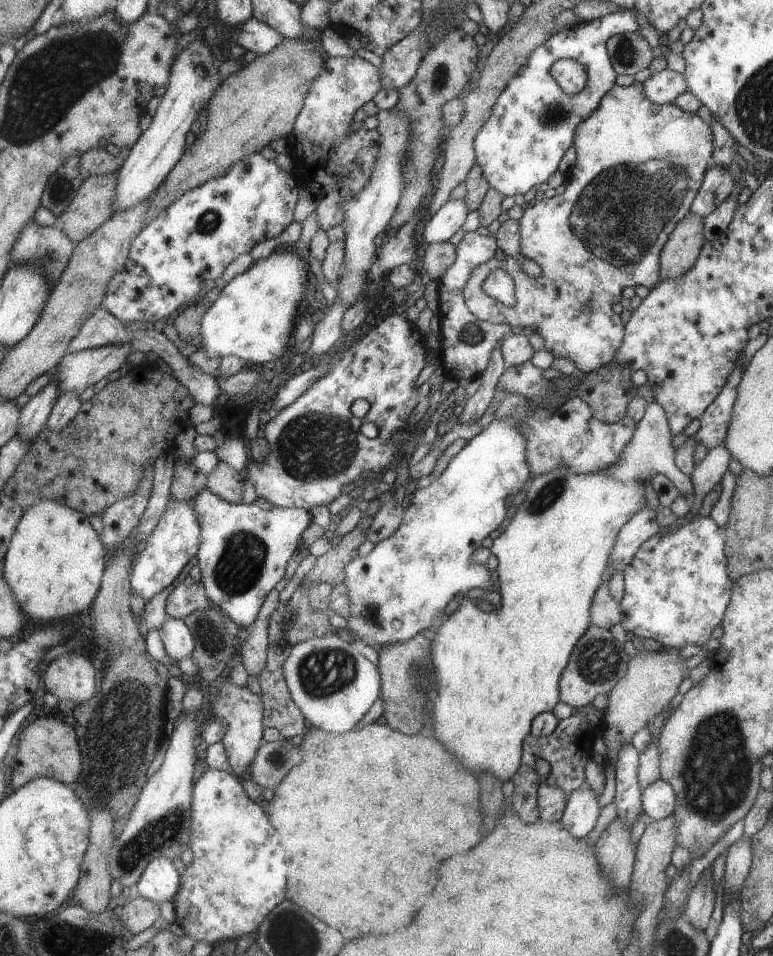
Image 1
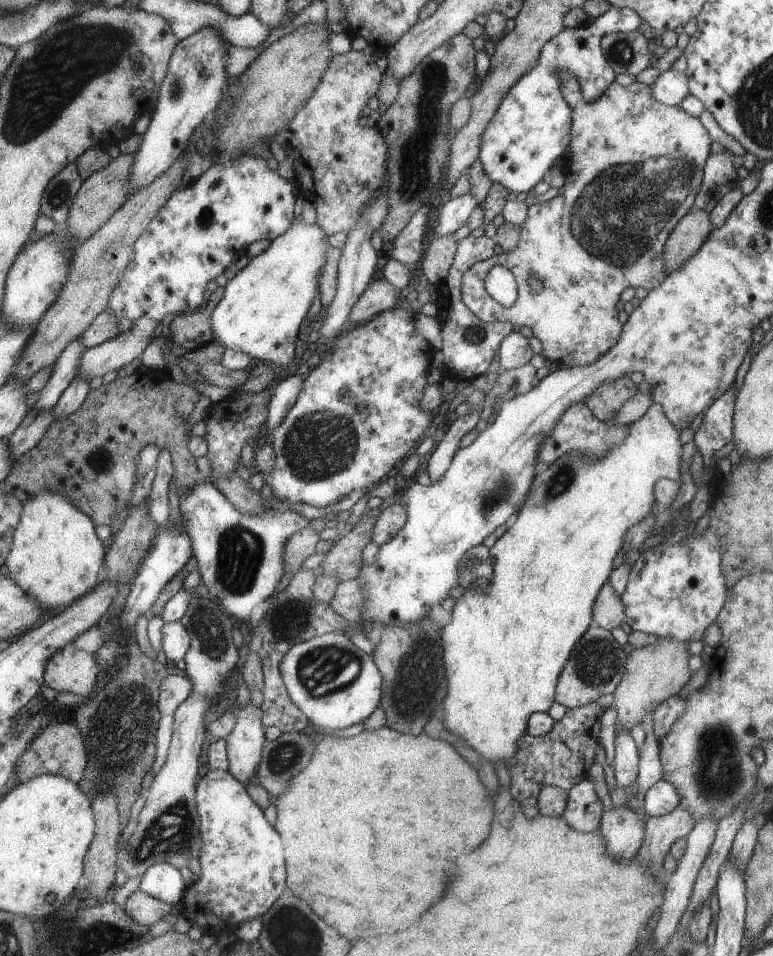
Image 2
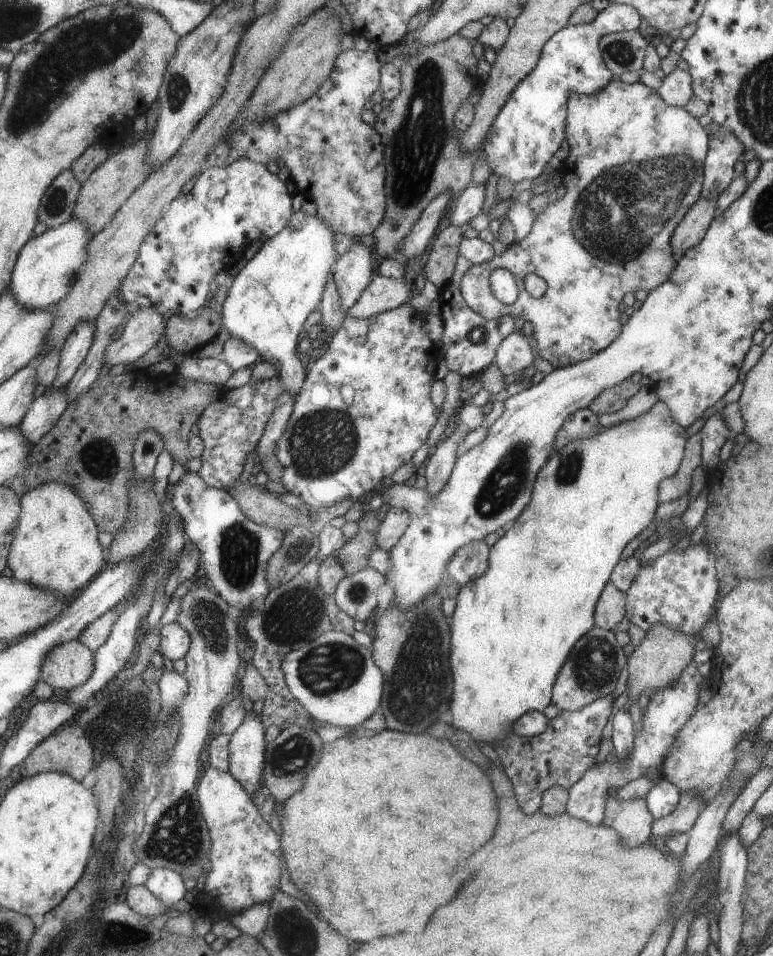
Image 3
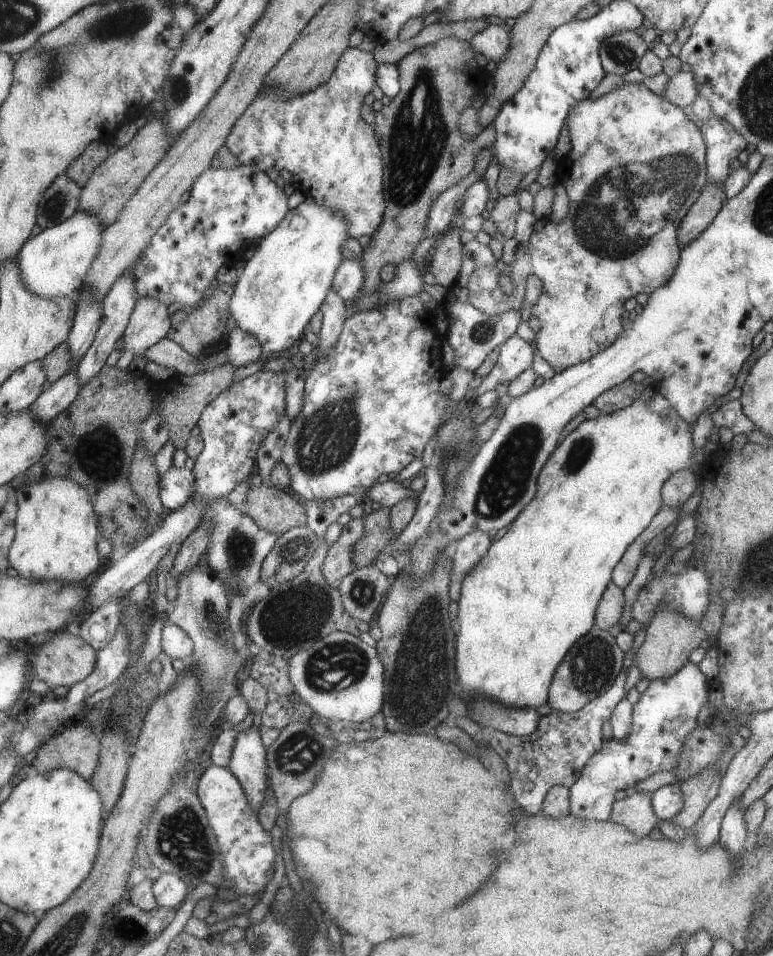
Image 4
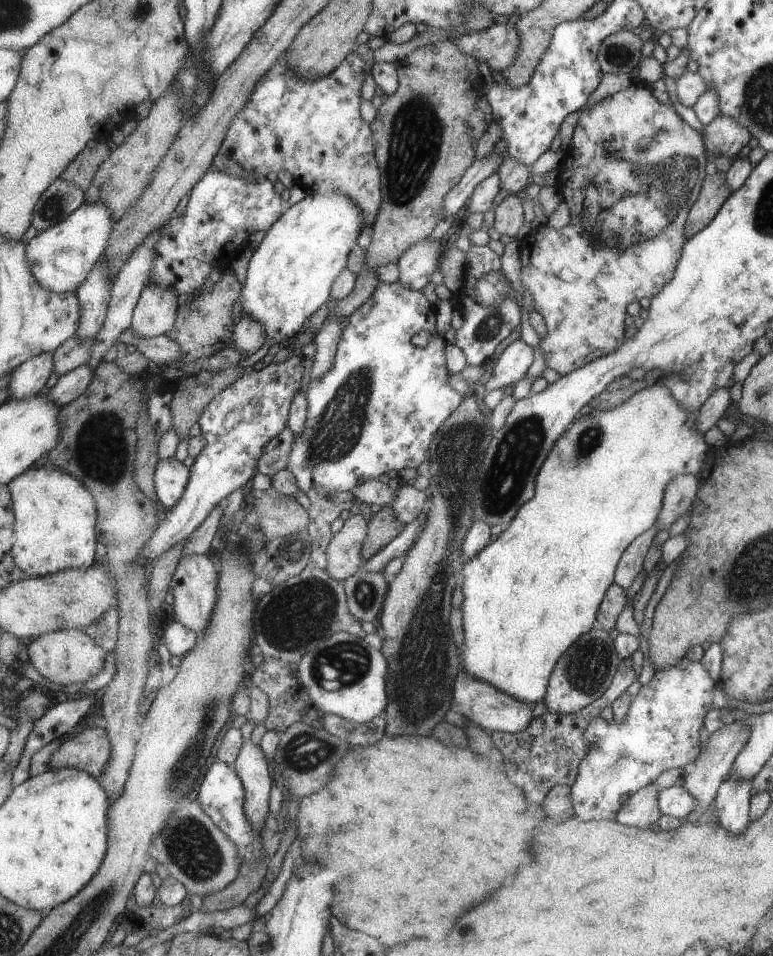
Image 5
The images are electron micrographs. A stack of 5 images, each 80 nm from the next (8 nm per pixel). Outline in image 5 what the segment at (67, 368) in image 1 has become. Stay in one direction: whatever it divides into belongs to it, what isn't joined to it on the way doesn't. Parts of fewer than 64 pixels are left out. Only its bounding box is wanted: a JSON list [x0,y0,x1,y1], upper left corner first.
[132,281,179,339]

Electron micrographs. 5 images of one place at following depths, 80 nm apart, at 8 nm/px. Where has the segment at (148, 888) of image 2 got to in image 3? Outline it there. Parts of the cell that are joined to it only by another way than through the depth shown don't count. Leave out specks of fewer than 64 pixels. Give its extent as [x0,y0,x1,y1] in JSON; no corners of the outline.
[145,867,191,906]

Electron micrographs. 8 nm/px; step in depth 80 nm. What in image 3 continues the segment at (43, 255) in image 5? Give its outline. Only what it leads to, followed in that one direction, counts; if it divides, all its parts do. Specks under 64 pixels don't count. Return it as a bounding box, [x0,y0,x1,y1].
[10,219,94,309]

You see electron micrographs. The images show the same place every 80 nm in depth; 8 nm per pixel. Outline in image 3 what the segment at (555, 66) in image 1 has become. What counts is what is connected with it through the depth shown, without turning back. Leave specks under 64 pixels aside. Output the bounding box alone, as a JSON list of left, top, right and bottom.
[460,78,709,369]

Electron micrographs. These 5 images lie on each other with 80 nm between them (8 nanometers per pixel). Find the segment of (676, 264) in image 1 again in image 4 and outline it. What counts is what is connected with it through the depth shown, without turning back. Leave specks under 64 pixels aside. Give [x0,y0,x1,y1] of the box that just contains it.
[676,183,725,249]

